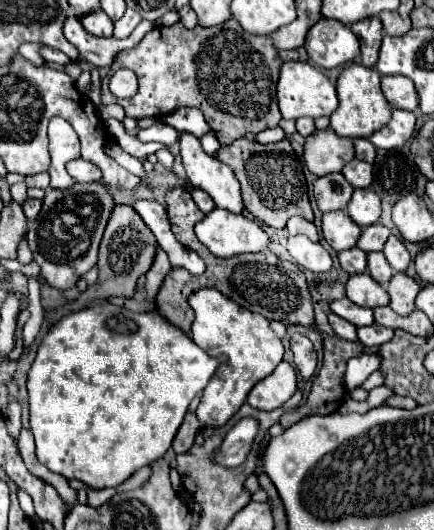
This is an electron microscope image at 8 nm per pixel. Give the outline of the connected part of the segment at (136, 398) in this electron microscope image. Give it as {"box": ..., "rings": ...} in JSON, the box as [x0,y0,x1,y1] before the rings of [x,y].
{"box":[27,304,217,488],"rings":[[[97,304],[79,312],[73,312],[69,316],[63,316],[61,322],[57,322],[53,328],[49,328],[49,332],[43,336],[41,346],[37,350],[37,358],[29,370],[29,378],[27,378],[27,390],[29,390],[29,410],[31,410],[31,432],[35,436],[35,444],[37,444],[37,458],[41,464],[45,464],[49,470],[65,476],[65,478],[75,478],[81,480],[83,484],[87,484],[89,488],[107,488],[107,486],[117,486],[121,482],[125,482],[135,470],[139,470],[141,466],[147,466],[153,460],[159,460],[171,446],[183,418],[187,412],[189,402],[195,398],[197,392],[201,392],[207,386],[207,380],[213,376],[213,372],[217,370],[217,360],[209,358],[209,354],[205,350],[201,350],[185,332],[181,332],[179,328],[173,328],[173,324],[169,324],[157,310],[153,312],[131,312],[127,308],[115,306],[115,304]]]}

